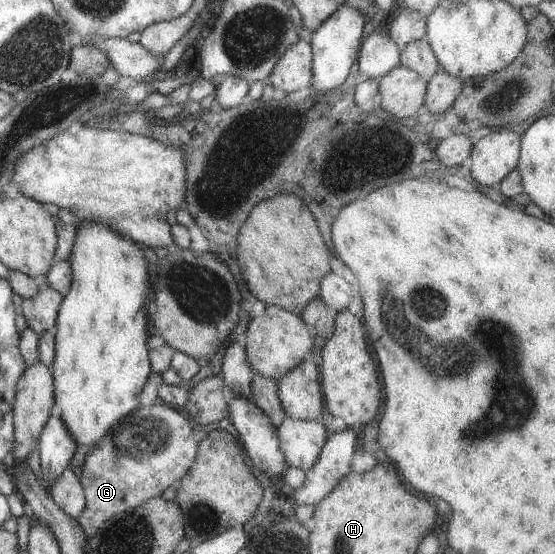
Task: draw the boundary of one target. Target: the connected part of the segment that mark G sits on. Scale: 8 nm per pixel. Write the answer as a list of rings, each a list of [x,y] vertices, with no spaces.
[[[156,401],[149,406],[140,406],[136,411],[131,411],[126,419],[120,421],[116,429],[102,436],[97,443],[97,446],[85,450],[85,462],[81,468],[82,476],[79,478],[85,491],[85,506],[76,521],[88,538],[115,515],[133,510],[149,499],[161,496],[170,486],[177,486],[193,466],[199,446],[193,438],[188,416],[180,409],[174,409],[162,401]]]

